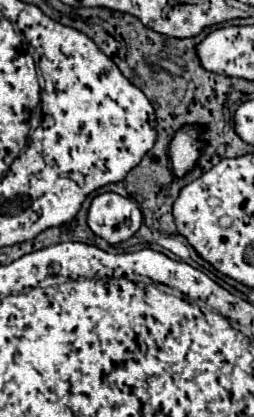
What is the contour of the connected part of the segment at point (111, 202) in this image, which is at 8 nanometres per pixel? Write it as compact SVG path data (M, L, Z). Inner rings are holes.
M100 193L88 211L90 229L108 243L130 239L142 225L142 212L134 201L118 193Z

